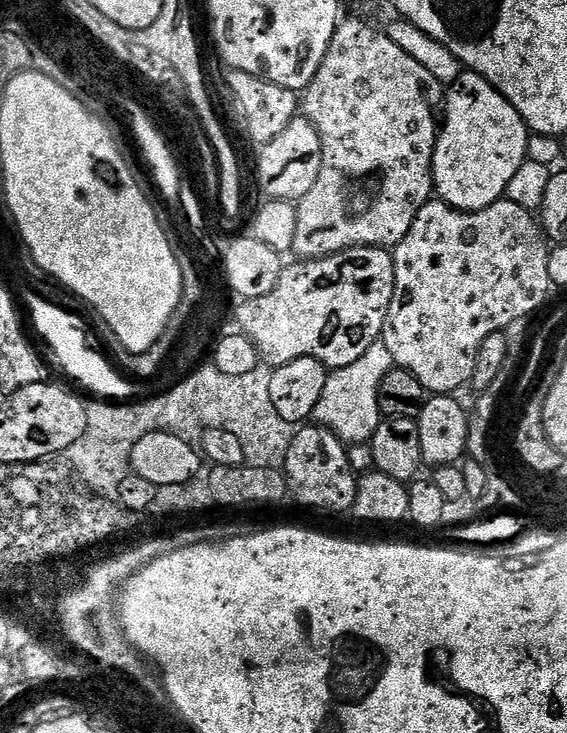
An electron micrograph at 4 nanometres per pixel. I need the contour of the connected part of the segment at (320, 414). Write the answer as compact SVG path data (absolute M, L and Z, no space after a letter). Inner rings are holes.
M378 342L370 346L370 350L366 350L358 362L331 369L326 378L326 390L322 390L322 398L318 398L315 423L329 428L345 445L367 445L382 419L378 406L378 386L382 386L382 378L386 378L393 366L390 350L386 350L384 343Z

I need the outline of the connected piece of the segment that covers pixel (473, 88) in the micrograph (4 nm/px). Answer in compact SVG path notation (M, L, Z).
M469 70L461 71L460 77L450 85L447 92L448 101L444 104L444 120L442 116L442 127L439 129L436 137L436 152L432 156L432 183L434 185L434 192L439 199L443 200L445 204L449 204L452 208L457 208L463 212L477 212L494 202L505 199L508 187L510 186L510 178L514 178L514 174L518 174L518 170L522 167L525 160L528 159L528 139L530 133L528 125L520 117L518 110L514 110L512 103L494 85L491 85L486 78L479 76L477 72Z

